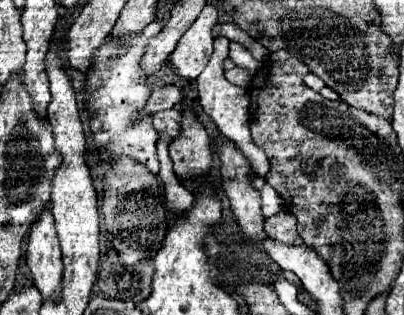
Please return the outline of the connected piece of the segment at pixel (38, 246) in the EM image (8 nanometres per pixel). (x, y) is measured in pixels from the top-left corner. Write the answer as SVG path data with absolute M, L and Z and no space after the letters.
M46 208L40 214L40 218L32 224L26 250L26 264L34 276L34 284L38 286L44 298L60 296L62 256L50 208Z

